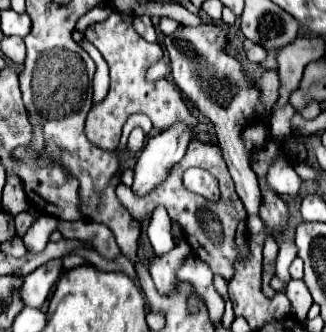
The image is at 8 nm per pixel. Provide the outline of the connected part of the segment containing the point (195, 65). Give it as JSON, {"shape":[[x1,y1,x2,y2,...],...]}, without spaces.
{"shape":[[216,25,200,27,180,27,174,35,166,37,166,51,170,57,172,77,176,87,198,107,202,115,206,115,218,137,218,145,222,149,228,171,236,183,236,193,242,199,248,213,258,213,260,205,260,189,256,175,250,169,248,155,244,151,244,141,240,131,248,125,248,121,256,115,254,103,258,101,258,89,244,75,242,63,228,53,224,53,222,45,226,43,226,33]]}

